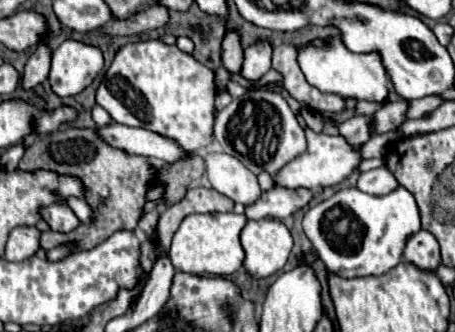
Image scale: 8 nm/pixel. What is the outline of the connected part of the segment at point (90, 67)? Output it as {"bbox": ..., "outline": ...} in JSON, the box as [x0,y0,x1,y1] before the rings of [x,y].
{"bbox":[49,40,103,96],"outline":[[[65,40],[51,60],[49,82],[57,96],[75,96],[87,88],[103,68],[103,52],[77,40]]]}

